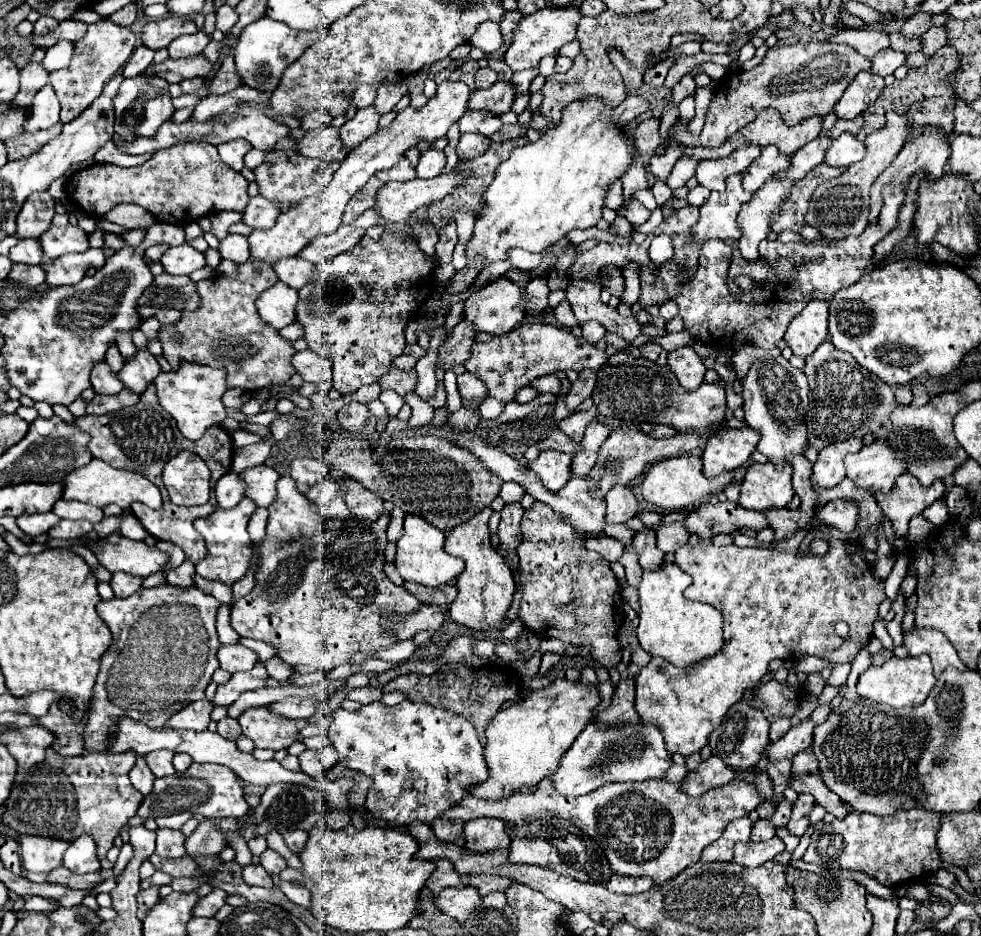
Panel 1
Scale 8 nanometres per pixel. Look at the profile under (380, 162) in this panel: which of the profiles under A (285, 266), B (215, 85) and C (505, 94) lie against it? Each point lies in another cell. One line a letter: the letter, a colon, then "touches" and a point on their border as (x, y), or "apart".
A: touches (284, 257)
B: apart
C: touches (468, 100)

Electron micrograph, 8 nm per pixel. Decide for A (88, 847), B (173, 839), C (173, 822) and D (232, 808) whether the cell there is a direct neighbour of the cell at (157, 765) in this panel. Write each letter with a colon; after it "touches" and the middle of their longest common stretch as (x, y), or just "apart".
A: apart
B: apart
C: apart
D: touches (165, 776)

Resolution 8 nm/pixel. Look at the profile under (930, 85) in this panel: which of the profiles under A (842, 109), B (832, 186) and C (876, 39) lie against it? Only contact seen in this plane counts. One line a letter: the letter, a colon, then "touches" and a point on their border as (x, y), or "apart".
A: touches (875, 99)
B: touches (885, 123)
C: apart

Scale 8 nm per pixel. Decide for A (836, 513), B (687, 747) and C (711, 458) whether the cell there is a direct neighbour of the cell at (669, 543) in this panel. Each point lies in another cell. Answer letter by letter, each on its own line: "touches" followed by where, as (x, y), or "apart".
A: apart
B: touches (681, 547)
C: apart

